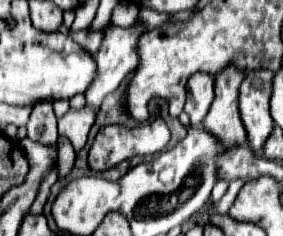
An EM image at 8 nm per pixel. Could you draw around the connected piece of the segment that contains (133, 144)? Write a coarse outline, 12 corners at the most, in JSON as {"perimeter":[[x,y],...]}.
{"perimeter":[[163,120],[99,128],[87,162],[103,172],[170,140]]}

